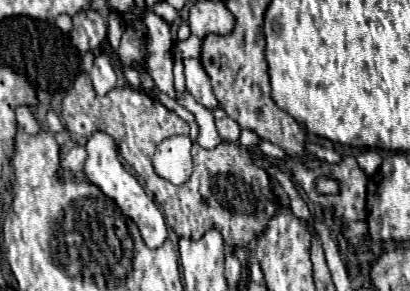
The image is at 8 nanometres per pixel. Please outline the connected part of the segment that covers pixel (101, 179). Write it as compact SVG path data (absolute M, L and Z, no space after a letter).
M97 131L87 141L85 149L87 149L87 161L85 161L83 169L85 169L87 181L91 181L93 185L97 185L107 197L111 197L119 205L119 209L127 217L131 217L137 223L139 233L141 233L141 237L143 237L143 241L145 241L147 247L151 247L151 249L161 247L161 243L165 243L165 239L167 239L165 217L159 211L159 207L155 205L155 201L151 197L147 197L145 189L137 183L137 179L129 171L125 171L125 167L121 165L119 151L117 151L117 145L115 145L113 137L107 135L107 133L103 133L103 131Z

